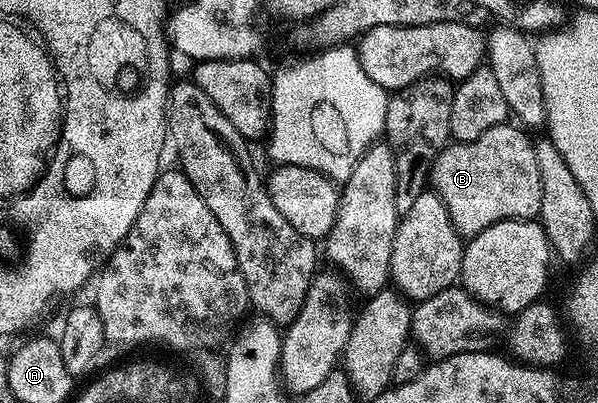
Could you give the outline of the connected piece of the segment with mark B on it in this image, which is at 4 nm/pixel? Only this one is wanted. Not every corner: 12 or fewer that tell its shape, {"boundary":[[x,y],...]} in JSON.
{"boundary":[[507,123],[454,141],[432,189],[466,239],[535,220],[531,134]]}

